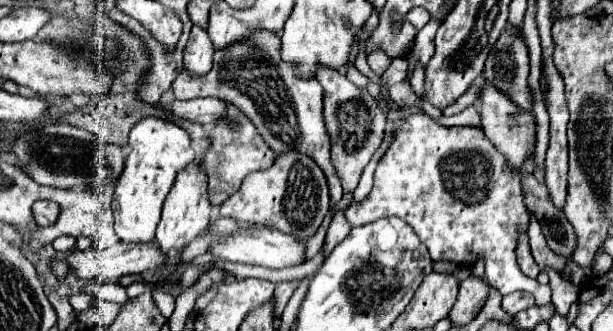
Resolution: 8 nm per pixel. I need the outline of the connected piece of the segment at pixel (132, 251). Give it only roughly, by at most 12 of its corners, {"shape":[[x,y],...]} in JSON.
{"shape":[[157,240],[75,250],[81,278],[115,282],[165,264]]}

